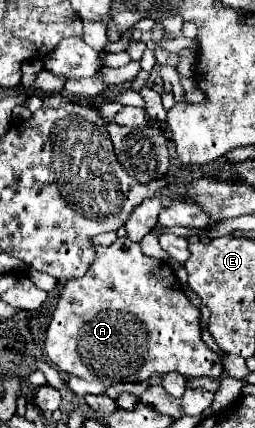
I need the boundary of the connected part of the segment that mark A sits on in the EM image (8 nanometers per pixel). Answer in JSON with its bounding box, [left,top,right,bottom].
[46,238,220,382]

